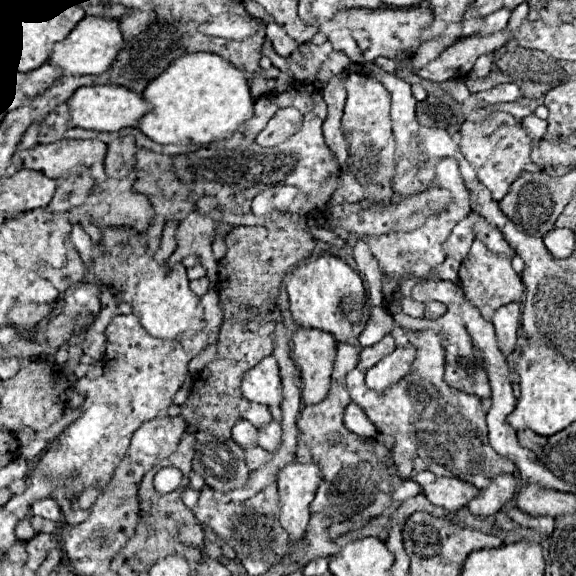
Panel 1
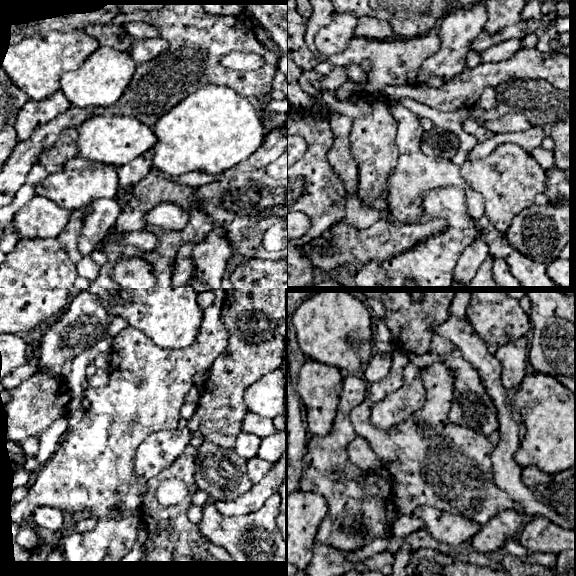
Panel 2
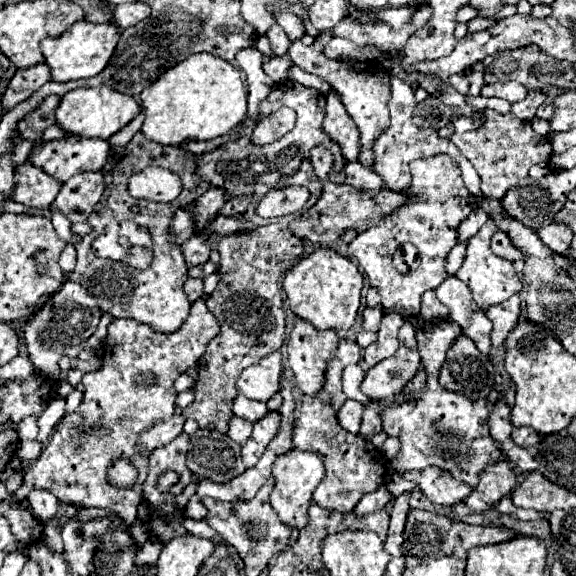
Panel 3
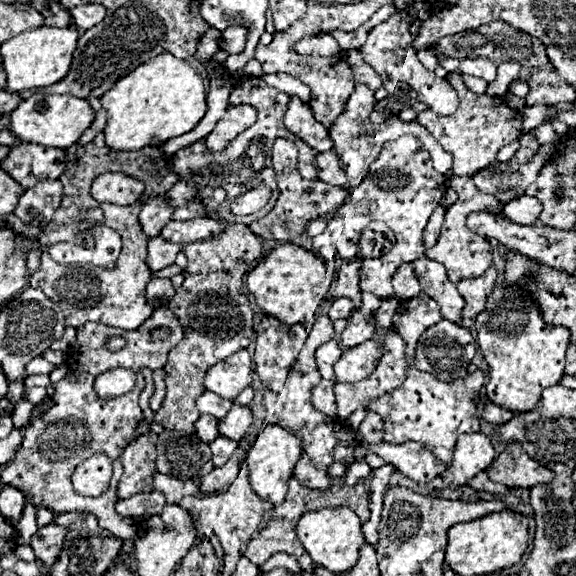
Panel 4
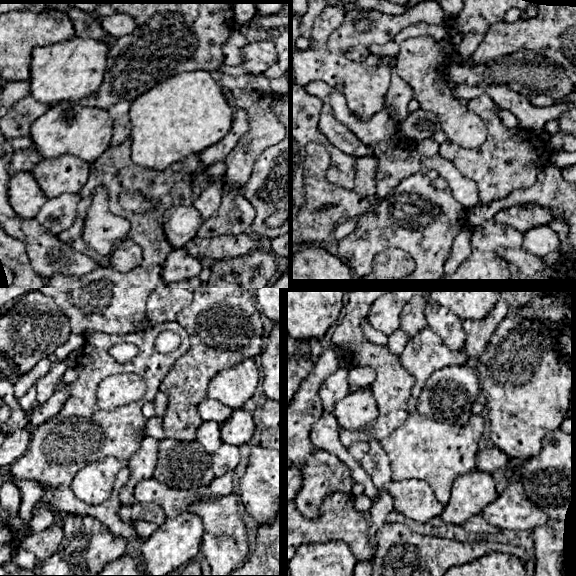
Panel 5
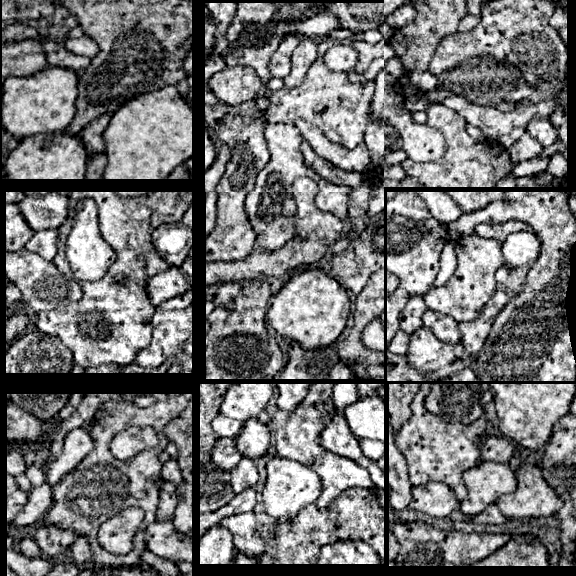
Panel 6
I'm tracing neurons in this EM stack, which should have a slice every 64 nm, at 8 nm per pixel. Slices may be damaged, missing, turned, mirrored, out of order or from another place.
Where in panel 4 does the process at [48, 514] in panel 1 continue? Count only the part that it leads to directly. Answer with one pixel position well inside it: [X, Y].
[11, 503]

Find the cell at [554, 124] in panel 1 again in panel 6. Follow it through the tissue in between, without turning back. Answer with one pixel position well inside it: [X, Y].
[542, 130]

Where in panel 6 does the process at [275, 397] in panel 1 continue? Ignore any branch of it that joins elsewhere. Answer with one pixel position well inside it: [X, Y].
[248, 400]

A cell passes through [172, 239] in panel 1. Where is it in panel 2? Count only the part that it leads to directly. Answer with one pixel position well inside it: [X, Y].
[183, 266]

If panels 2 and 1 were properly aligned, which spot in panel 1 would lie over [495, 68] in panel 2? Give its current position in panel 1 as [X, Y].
[488, 37]

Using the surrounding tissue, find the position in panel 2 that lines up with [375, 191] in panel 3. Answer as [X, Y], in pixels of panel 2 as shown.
[380, 220]

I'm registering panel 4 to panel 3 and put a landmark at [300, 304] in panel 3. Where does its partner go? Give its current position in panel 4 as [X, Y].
[267, 303]

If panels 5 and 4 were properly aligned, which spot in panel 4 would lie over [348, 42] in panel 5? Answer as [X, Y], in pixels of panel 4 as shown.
[312, 34]

